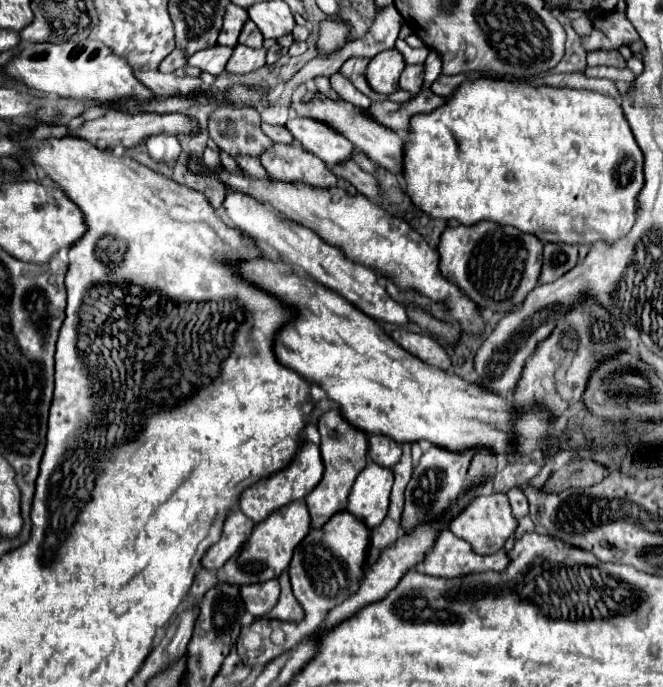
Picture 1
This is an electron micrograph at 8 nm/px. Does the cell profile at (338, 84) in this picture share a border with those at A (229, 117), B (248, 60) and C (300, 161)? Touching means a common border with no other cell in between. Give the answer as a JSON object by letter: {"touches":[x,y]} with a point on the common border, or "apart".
{"A":"apart","B":"apart","C":"apart"}

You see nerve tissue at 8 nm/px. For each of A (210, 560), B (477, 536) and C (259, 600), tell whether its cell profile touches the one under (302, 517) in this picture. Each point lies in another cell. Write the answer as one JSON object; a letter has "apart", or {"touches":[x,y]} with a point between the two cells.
{"A":{"touches":[239,550]},"B":"apart","C":{"touches":[259,582]}}

